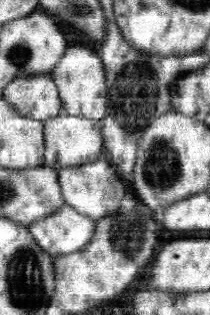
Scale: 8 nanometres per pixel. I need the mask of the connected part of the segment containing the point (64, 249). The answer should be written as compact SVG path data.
M64 204L48 217L27 226L35 242L50 256L58 257L80 251L95 234L97 220L82 215Z

